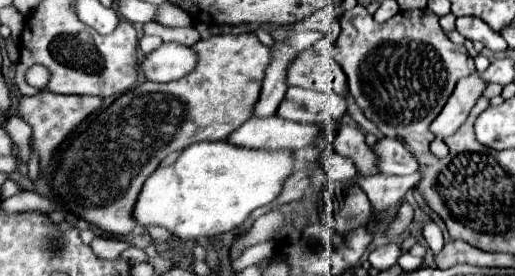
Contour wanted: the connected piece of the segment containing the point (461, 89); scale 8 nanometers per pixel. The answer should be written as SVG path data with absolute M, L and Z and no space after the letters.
M471 73L467 77L461 77L447 105L443 107L439 117L431 123L431 131L435 133L435 137L445 139L451 133L455 133L465 123L469 111L473 109L485 87L487 83L481 79L481 73Z

